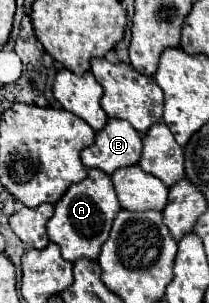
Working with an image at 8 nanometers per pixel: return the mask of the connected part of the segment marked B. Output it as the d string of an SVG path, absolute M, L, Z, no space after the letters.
M109 118L105 128L95 134L95 142L81 150L81 160L87 168L113 174L117 168L137 164L141 150L141 134L137 134L129 122Z

